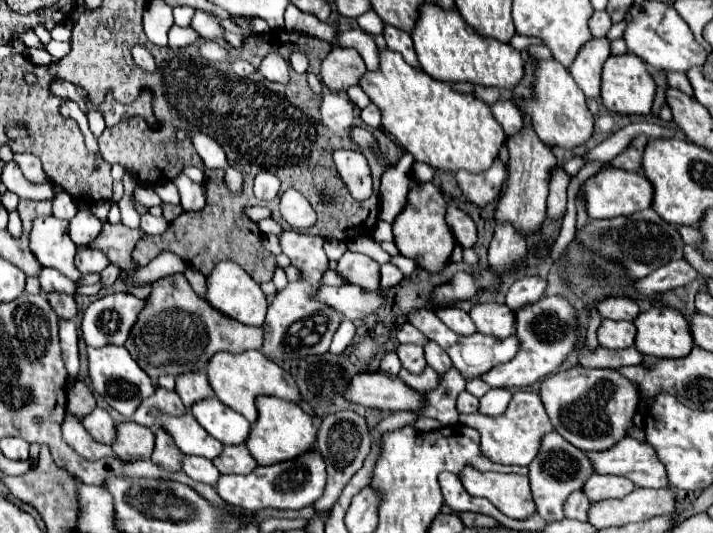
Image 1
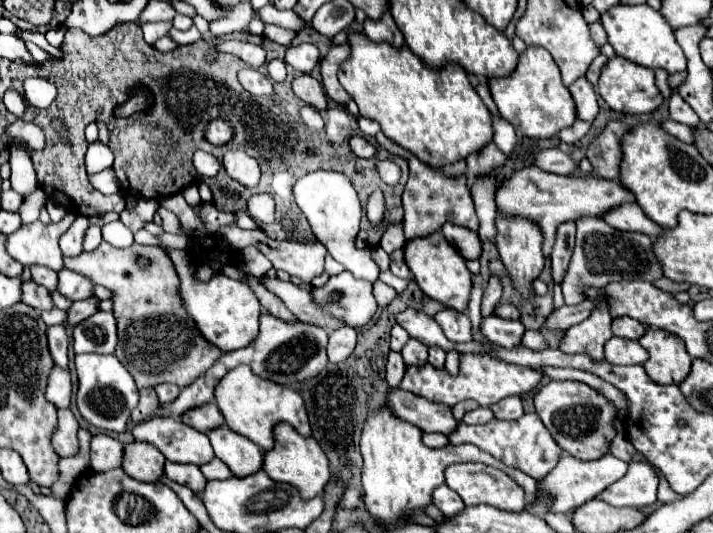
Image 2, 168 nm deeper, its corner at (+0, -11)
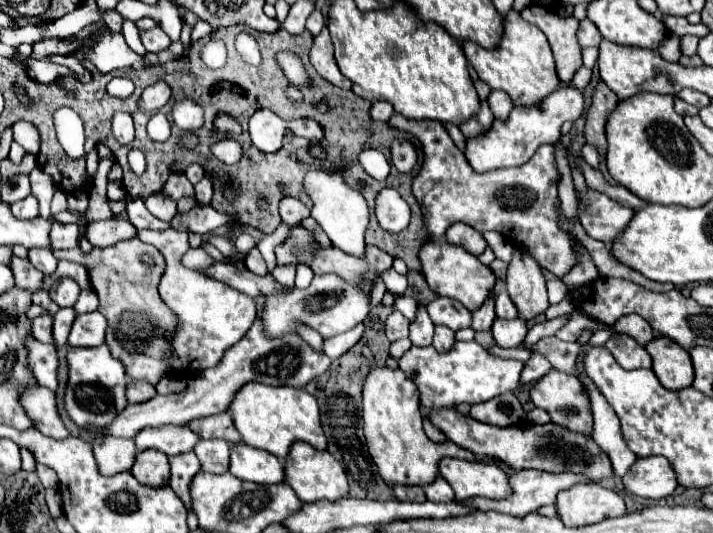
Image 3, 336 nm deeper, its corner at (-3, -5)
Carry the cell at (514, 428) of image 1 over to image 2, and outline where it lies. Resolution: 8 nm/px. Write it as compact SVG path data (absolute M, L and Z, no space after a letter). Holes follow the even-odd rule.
M525 414L513 422L491 420L491 424L481 424L481 426L469 426L465 422L459 422L457 430L449 436L449 442L453 442L453 444L471 442L471 444L479 446L481 450L489 452L493 458L501 460L503 464L507 464L511 468L519 468L535 480L541 480L541 476L545 476L549 470L553 470L557 460L563 454L561 448L557 448L557 442L553 440L553 436L549 436L549 430L541 424L537 414Z

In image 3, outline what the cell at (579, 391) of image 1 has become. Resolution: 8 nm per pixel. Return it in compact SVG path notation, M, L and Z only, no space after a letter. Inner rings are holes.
M550 370L546 376L542 376L530 390L530 398L534 402L534 406L546 410L550 414L550 420L558 426L564 426L572 432L578 434L588 434L588 438L592 438L592 410L590 410L590 400L588 394L582 386L582 382L576 376L558 372L558 370Z

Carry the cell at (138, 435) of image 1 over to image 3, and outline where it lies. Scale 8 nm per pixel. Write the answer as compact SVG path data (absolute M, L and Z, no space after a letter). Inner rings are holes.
M144 450L136 454L136 462L132 466L132 474L146 486L166 486L170 478L168 456L158 450Z

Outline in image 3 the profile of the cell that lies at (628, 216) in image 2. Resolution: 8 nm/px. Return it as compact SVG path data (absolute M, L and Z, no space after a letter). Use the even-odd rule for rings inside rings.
M588 190L586 200L586 210L578 210L580 224L592 238L602 242L614 242L636 214L636 210L620 206L618 202L596 190Z

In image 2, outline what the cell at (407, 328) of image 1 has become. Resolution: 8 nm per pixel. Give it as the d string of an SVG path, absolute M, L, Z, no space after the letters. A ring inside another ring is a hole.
M393 324L393 328L391 328L391 350L401 352L401 348L405 346L407 340L409 340L409 334L399 324Z

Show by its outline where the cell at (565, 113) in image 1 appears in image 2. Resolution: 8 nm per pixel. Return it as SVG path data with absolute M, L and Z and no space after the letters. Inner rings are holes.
M527 46L525 52L519 54L517 68L511 74L513 76L489 78L489 90L499 114L513 124L521 138L553 138L561 128L567 128L577 120L573 98L563 86L559 68L545 48Z

